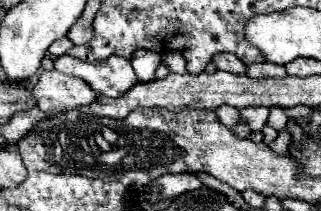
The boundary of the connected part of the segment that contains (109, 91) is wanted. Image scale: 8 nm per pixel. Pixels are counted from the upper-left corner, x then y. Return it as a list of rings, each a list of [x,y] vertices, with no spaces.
[[[60,56],[54,62],[54,68],[82,78],[96,94],[118,98],[124,92],[128,92],[136,82],[134,68],[128,58],[122,56],[110,56],[104,62],[82,62],[72,56]]]

